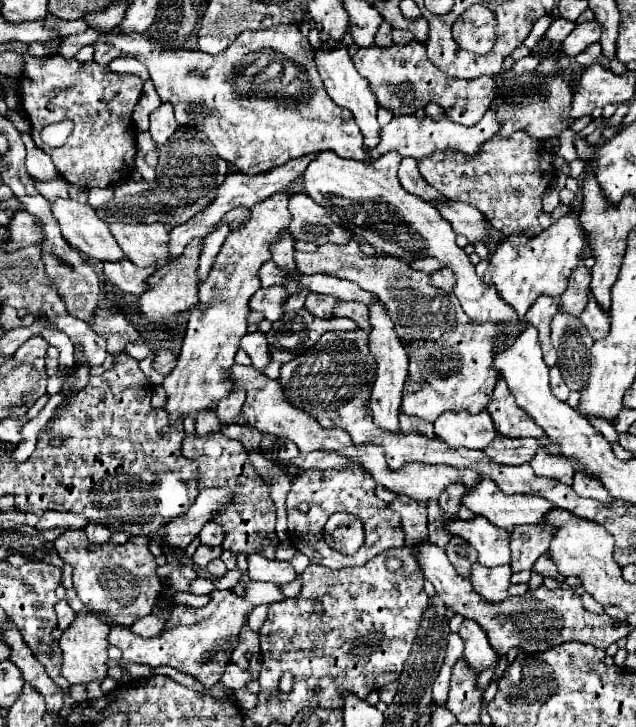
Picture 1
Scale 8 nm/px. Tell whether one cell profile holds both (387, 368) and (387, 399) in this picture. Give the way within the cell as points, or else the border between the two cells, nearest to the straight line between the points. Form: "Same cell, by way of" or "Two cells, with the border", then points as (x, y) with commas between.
Same cell, by way of (383, 384)

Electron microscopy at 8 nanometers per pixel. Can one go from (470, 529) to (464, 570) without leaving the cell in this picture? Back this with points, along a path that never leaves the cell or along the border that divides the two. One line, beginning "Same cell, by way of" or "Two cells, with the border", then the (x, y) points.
Two cells, with the border (453, 535), (461, 535), (461, 537), (464, 538), (465, 541), (470, 542), (470, 544), (474, 546), (477, 552), (476, 562)

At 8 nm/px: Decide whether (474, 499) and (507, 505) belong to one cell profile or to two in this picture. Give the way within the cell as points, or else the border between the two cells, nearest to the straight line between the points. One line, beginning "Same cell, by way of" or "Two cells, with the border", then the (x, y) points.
Same cell, by way of (491, 503)

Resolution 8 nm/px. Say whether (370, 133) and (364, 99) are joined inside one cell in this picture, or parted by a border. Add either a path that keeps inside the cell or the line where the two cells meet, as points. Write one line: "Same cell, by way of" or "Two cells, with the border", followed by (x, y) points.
Same cell, by way of (368, 124)

